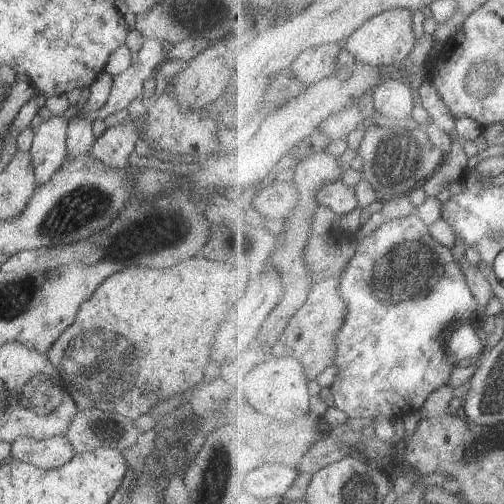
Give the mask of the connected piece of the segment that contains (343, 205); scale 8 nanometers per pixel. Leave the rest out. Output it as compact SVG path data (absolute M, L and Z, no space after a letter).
M343 179L324 185L317 192L317 197L321 204L333 209L338 216L354 212L361 206L356 186L347 184Z

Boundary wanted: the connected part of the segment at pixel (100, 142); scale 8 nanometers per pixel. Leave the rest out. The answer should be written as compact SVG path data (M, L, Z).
M120 123L117 127L107 128L95 140L89 154L107 167L126 167L138 138L139 132L134 123Z

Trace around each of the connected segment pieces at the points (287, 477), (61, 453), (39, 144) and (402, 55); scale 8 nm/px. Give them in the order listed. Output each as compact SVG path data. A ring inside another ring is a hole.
M266 464L249 476L249 480L242 487L245 492L260 498L285 497L298 478L298 465Z
M64 435L37 441L28 437L17 438L11 444L10 459L28 463L38 468L58 468L75 455L71 442Z
M66 114L52 115L35 131L29 153L36 187L46 184L67 156L67 124Z
M392 9L381 12L347 39L346 48L354 54L356 60L371 65L388 66L396 62L403 63L418 44L414 23L419 16L412 9Z

